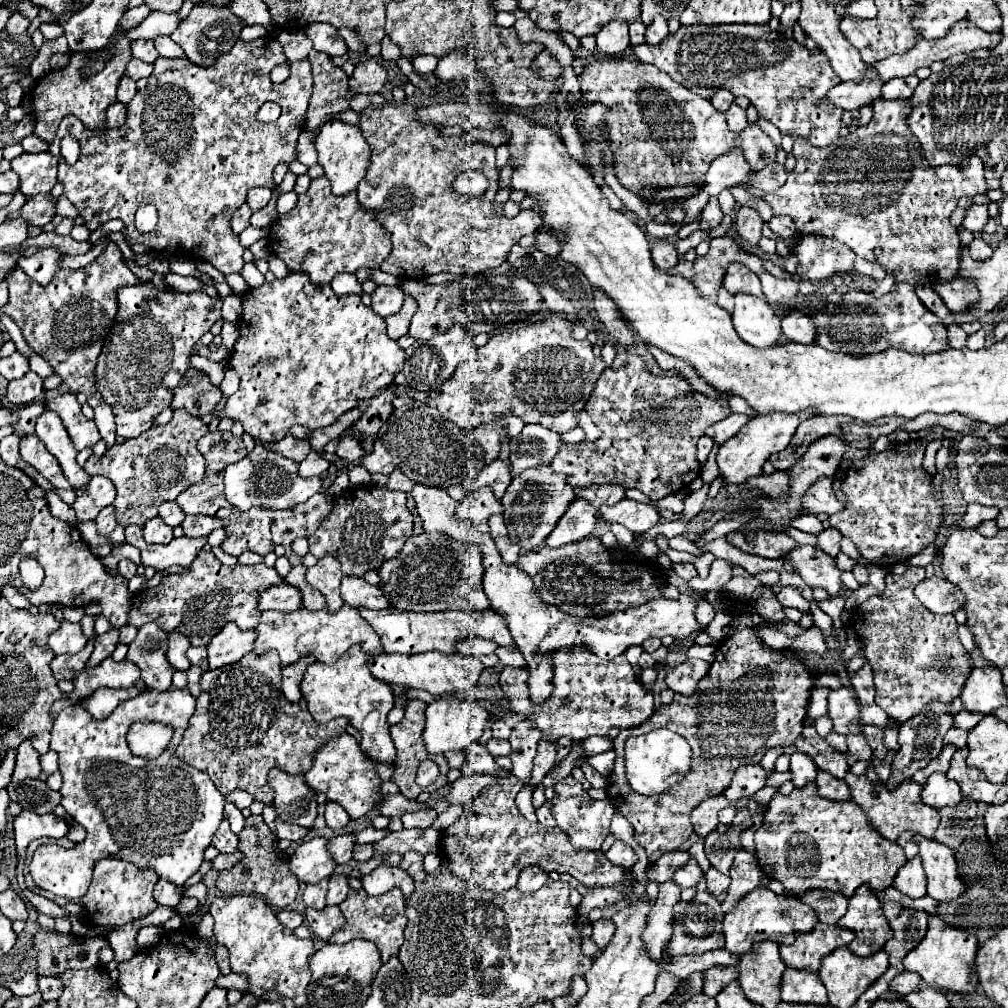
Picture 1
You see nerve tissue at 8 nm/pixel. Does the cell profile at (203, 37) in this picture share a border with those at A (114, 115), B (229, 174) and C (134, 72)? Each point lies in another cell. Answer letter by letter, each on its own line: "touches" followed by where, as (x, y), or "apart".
A: apart
B: touches (212, 62)
C: apart

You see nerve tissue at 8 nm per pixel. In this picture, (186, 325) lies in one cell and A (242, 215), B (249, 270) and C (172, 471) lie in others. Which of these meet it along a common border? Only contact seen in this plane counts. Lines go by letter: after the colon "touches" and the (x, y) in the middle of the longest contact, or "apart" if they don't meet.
A: apart
B: apart
C: touches (137, 435)

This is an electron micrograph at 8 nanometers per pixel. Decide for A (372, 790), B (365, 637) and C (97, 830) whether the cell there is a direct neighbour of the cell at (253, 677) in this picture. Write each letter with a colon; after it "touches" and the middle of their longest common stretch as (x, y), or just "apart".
A: touches (318, 746)
B: touches (266, 653)
C: touches (192, 765)

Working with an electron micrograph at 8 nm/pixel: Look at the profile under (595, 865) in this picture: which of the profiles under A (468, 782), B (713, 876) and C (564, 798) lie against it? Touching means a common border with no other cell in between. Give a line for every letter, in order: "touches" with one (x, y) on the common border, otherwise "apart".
A: touches (481, 789)
B: apart
C: touches (572, 842)

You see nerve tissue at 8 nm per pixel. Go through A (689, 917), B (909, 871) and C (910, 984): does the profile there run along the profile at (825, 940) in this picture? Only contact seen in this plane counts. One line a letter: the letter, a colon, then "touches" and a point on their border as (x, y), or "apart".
A: apart
B: apart
C: apart

